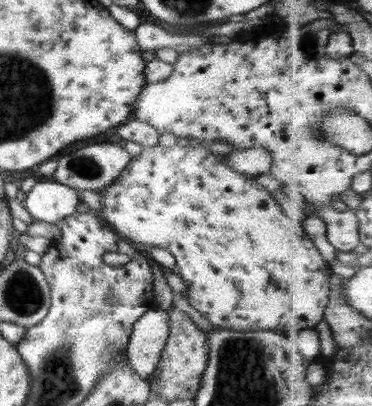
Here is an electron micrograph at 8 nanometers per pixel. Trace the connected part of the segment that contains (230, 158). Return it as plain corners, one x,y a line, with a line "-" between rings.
262,147
235,150
226,155
226,162
231,168
242,174
258,177
267,174
272,165
270,150

